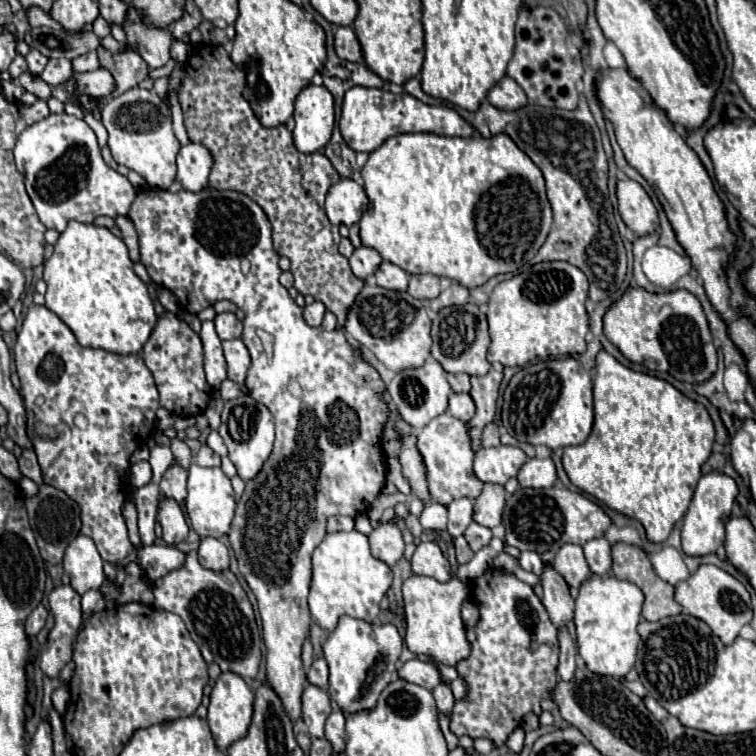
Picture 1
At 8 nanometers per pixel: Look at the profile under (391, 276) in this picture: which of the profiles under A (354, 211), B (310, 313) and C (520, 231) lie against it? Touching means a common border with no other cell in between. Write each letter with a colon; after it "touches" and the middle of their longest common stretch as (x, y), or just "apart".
A: apart
B: apart
C: touches (394, 263)

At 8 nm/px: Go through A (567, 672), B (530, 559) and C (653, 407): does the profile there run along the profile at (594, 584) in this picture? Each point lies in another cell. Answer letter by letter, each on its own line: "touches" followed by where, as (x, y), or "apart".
A: touches (576, 649)
B: apart
C: apart

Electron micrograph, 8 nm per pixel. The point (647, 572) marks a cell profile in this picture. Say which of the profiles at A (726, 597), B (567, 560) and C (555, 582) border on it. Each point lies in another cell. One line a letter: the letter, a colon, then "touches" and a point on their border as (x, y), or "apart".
A: touches (677, 601)
B: apart
C: apart

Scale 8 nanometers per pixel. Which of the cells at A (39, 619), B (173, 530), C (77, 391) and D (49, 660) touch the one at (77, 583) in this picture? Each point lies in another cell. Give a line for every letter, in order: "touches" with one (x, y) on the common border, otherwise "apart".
A: apart
B: apart
C: touches (93, 543)
D: touches (75, 590)

